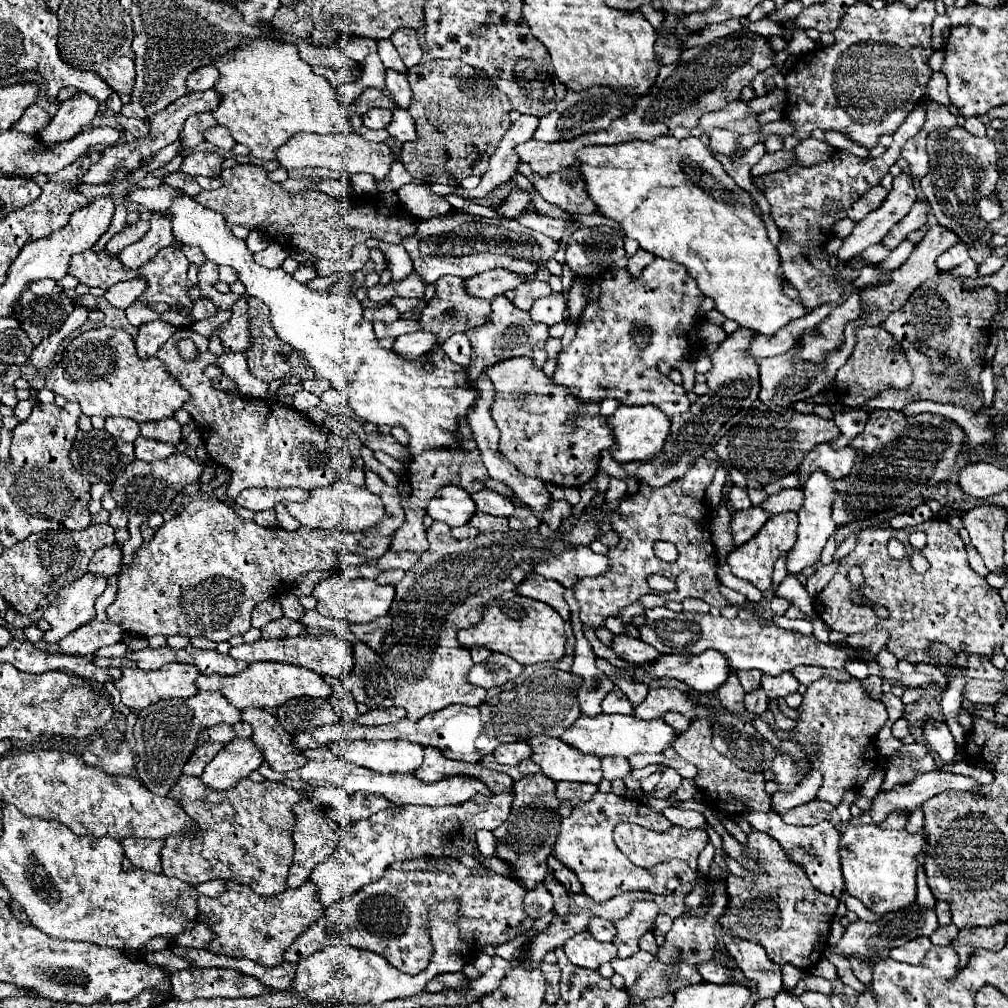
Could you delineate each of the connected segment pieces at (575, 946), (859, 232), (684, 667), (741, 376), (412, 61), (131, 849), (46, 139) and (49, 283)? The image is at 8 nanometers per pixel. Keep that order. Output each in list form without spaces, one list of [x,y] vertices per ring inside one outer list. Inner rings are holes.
[[[584,931],[564,943],[564,953],[578,967],[598,969],[616,957],[616,947],[612,943],[600,943],[588,931]]]
[[[902,171],[900,175],[894,177],[894,187],[888,193],[886,201],[880,205],[880,209],[868,213],[868,217],[858,221],[854,231],[842,241],[842,247],[836,253],[838,265],[852,261],[866,247],[880,243],[884,235],[890,231],[890,227],[908,215],[914,201],[916,201],[916,189],[912,177]]]
[[[716,651],[700,655],[660,655],[652,665],[634,665],[652,679],[678,679],[696,693],[716,691],[732,671],[728,659]]]
[[[734,331],[732,335],[728,335],[724,343],[720,343],[718,351],[712,355],[712,369],[706,373],[710,393],[704,399],[700,399],[700,405],[692,405],[690,413],[682,413],[670,419],[672,427],[668,441],[664,443],[664,449],[660,451],[660,455],[646,461],[646,465],[642,463],[636,471],[640,481],[652,487],[662,487],[682,477],[688,471],[688,465],[710,449],[720,427],[740,409],[748,409],[754,405],[760,391],[760,367],[756,363],[756,357],[748,357],[748,345],[752,343],[752,337],[756,337],[756,333]]]
[[[398,29],[396,33],[392,33],[390,41],[398,49],[398,53],[400,53],[400,57],[402,57],[402,61],[404,61],[404,65],[408,69],[420,63],[422,49],[420,49],[418,37],[416,37],[416,33],[412,29]]]
[[[124,839],[122,841],[124,855],[136,869],[152,871],[152,873],[162,873],[160,865],[160,851],[164,847],[164,841],[154,841],[154,839]]]
[[[78,93],[74,99],[60,103],[52,121],[36,135],[40,145],[51,147],[60,141],[70,141],[82,129],[86,129],[98,113],[98,101],[86,93]]]
[[[42,279],[30,287],[32,293],[36,295],[46,295],[46,293],[62,293],[64,289],[54,281],[54,279]]]

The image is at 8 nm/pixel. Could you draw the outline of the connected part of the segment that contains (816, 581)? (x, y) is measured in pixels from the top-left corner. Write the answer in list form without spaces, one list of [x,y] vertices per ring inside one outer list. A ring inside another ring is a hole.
[[[834,559],[830,565],[820,565],[820,567],[808,577],[808,581],[806,581],[806,591],[808,591],[810,597],[816,597],[816,595],[828,585],[828,581],[834,577],[838,565],[840,565],[840,561]]]

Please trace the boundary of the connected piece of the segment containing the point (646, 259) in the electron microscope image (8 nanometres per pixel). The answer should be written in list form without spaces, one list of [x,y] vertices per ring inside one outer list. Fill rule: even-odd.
[[[638,249],[638,253],[636,255],[632,255],[630,257],[630,261],[628,261],[628,271],[630,271],[630,275],[634,273],[634,275],[638,275],[648,263],[652,263],[654,261],[654,257],[652,257],[652,253],[648,253],[648,251],[644,251],[644,249]]]

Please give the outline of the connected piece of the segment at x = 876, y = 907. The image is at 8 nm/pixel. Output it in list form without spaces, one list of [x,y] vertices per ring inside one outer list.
[[[878,825],[848,827],[840,839],[840,857],[846,889],[858,897],[870,911],[888,913],[910,905],[916,899],[918,855],[924,849],[926,833],[908,833],[906,829],[890,831]]]

